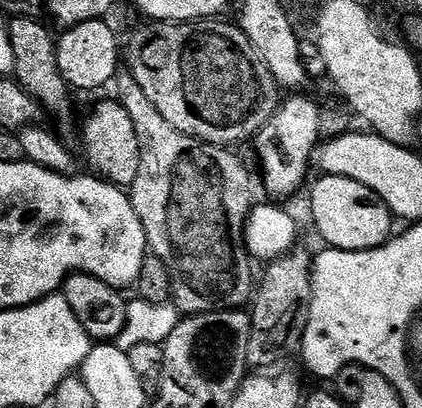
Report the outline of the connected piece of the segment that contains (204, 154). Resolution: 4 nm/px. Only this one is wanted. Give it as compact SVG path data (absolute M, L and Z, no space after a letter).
M130 73L120 74L118 83L118 101L125 105L133 126L137 128L137 141L141 149L141 169L137 169L137 181L133 181L129 189L131 204L145 229L150 254L165 261L171 271L171 290L175 306L184 316L242 308L253 295L253 260L243 241L243 224L253 206L251 175L247 172L246 165L234 155L234 150L202 143L200 139L173 129L173 125L169 125L169 121L165 121L165 117L157 113L157 105L153 105L153 101L145 97L141 85L137 85Z

